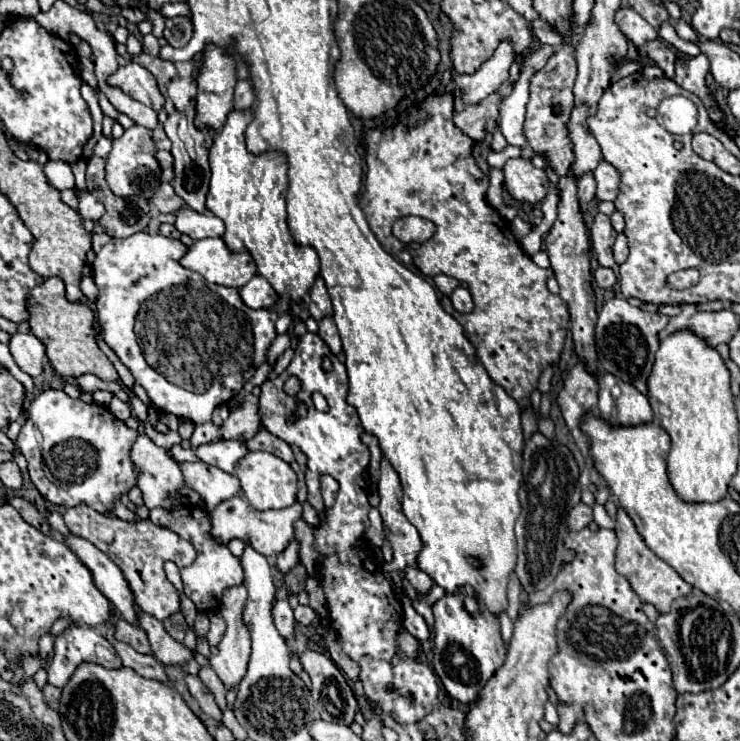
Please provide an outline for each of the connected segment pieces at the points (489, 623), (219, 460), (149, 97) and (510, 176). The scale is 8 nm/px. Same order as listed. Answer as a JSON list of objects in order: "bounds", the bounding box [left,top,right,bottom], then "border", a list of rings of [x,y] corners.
[{"bounds":[433,595,507,705],"border":[[[445,595],[439,603],[435,603],[433,613],[433,669],[447,693],[457,701],[469,705],[477,699],[479,691],[505,661],[507,649],[501,639],[499,619],[495,615],[487,615],[487,611],[481,611],[477,617],[467,615],[467,611],[463,611],[463,603],[459,603],[459,595]]]},{"bounds":[195,439,249,473],"border":[[[231,439],[211,441],[205,445],[199,445],[195,451],[201,461],[215,465],[227,473],[235,473],[235,465],[239,463],[239,459],[243,459],[249,453],[245,443],[231,441]]]},{"bounds":[109,61,165,111],"border":[[[131,61],[129,65],[119,67],[119,71],[109,77],[109,83],[119,87],[123,93],[133,97],[135,101],[147,107],[153,107],[155,111],[161,111],[165,105],[165,97],[157,87],[155,75],[145,67],[141,67],[139,63]]]},{"bounds":[503,159,549,203],"border":[[[511,159],[503,167],[505,189],[519,203],[541,203],[549,191],[549,179],[543,169],[535,169],[529,159]]]}]

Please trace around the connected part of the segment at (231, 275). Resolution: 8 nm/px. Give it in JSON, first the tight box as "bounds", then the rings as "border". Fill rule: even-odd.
{"bounds":[181,237,257,289],"border":[[[221,237],[195,241],[181,263],[191,271],[201,273],[209,283],[237,289],[257,273],[257,265],[251,253],[233,253]]]}

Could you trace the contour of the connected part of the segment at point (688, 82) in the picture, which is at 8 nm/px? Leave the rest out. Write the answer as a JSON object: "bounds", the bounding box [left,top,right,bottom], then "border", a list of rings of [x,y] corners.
{"bounds":[675,53,723,123],"border":[[[699,53],[697,57],[677,57],[675,59],[675,83],[679,83],[683,89],[699,95],[699,99],[703,99],[705,107],[709,109],[709,117],[715,123],[723,123],[723,111],[719,109],[719,105],[715,103],[713,95],[709,93],[707,85],[705,85],[705,75],[709,71],[709,59]]]}

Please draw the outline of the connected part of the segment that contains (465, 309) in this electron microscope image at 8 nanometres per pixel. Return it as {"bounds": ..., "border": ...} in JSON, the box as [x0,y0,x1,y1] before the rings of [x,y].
{"bounds":[451,287,473,313],"border":[[[457,287],[453,293],[451,293],[451,303],[457,311],[461,313],[471,313],[473,311],[473,299],[471,299],[471,293],[465,289],[465,287]]]}

